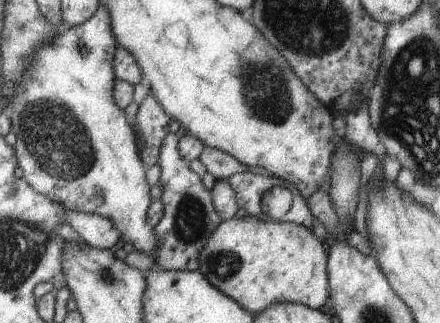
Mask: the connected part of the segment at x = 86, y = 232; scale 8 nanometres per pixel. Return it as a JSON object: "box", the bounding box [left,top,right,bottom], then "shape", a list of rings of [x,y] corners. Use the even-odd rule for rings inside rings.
{"box":[64,212,120,250],"shape":[[[64,212],[64,220],[80,237],[81,241],[96,250],[110,249],[120,239],[120,234],[108,218],[96,214]]]}

